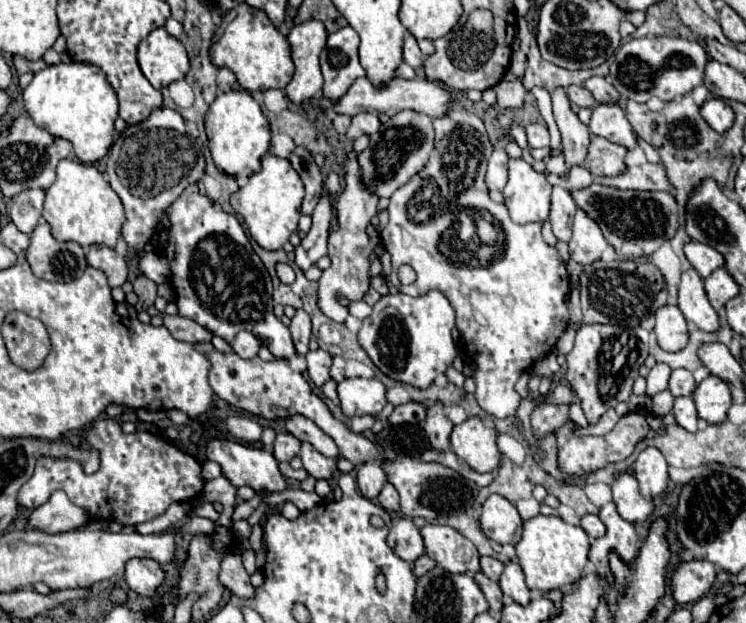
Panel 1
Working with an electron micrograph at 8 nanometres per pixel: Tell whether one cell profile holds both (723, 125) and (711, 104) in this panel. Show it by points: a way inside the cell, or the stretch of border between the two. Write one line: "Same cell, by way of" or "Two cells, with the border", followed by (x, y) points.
Same cell, by way of (717, 122)

